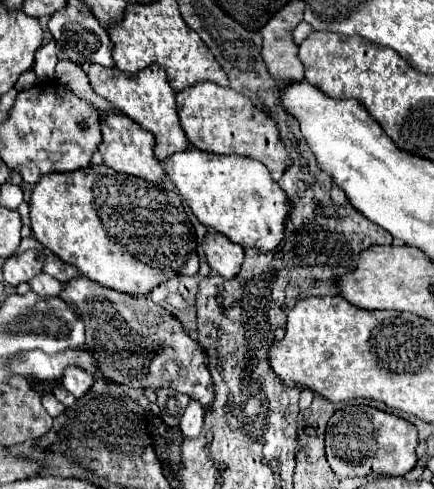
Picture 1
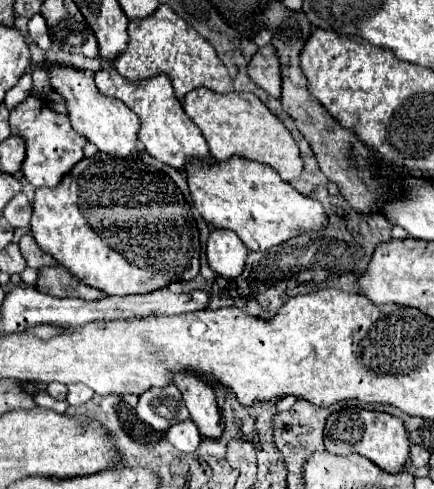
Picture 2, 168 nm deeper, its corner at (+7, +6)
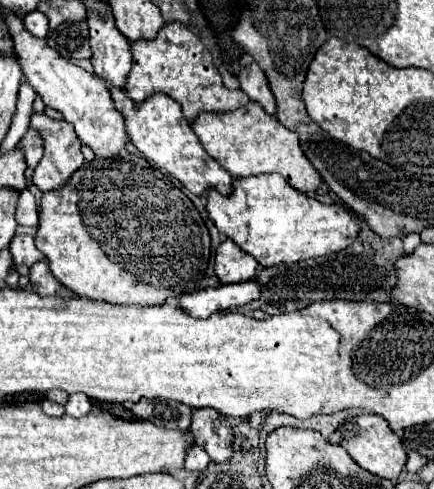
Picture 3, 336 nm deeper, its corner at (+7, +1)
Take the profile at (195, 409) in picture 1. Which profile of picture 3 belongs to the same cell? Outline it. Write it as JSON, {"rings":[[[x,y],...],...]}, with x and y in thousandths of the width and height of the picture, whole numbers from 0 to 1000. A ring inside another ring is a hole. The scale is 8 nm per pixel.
{"rings":[[[442,910],[442,918],[433,922],[433,935],[429,935],[429,959],[438,963],[470,963],[484,947],[484,935],[470,918],[461,918],[456,910]]]}

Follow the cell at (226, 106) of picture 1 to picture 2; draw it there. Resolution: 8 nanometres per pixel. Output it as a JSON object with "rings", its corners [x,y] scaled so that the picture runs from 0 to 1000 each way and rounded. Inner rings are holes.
{"rings":[[[452,180],[419,204],[419,221],[465,266],[488,323],[521,327],[525,319],[548,315],[576,327],[594,327],[631,344],[659,372],[691,356],[696,327],[687,294],[668,278],[664,262],[618,225],[618,217],[594,196],[576,188],[507,192],[488,188],[484,180]]]}

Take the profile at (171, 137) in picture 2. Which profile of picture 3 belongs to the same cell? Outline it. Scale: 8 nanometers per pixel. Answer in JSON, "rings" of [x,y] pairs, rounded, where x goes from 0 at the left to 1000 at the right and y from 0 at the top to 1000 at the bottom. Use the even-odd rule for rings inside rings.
{"rings":[[[258,182],[253,190],[263,202],[263,219],[286,239],[286,256],[300,288],[353,342],[380,354],[396,354],[433,391],[442,391],[456,403],[465,399],[475,403],[479,391],[488,387],[512,399],[535,395],[539,366],[470,309],[461,284],[424,243],[419,223],[401,202],[392,202],[378,190],[359,190],[355,198],[341,198],[332,211],[313,215],[281,182]]]}

